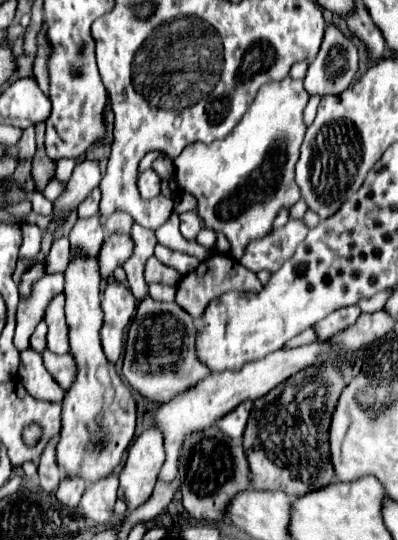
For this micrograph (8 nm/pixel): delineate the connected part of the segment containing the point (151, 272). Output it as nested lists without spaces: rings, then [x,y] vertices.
[[[154,256],[146,262],[146,282],[148,284],[166,284],[166,286],[176,286],[180,280],[180,274],[164,264],[160,264]]]

